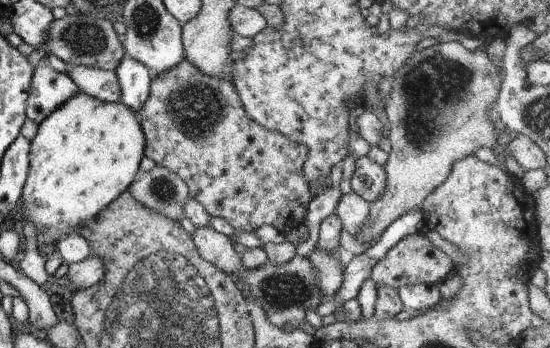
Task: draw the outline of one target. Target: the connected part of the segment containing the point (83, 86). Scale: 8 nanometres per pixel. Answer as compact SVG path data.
M67 65L69 69L65 74L75 83L75 86L82 93L93 96L93 98L98 98L101 102L116 103L120 100L118 78L114 71L94 69L91 67L84 67L83 65Z

